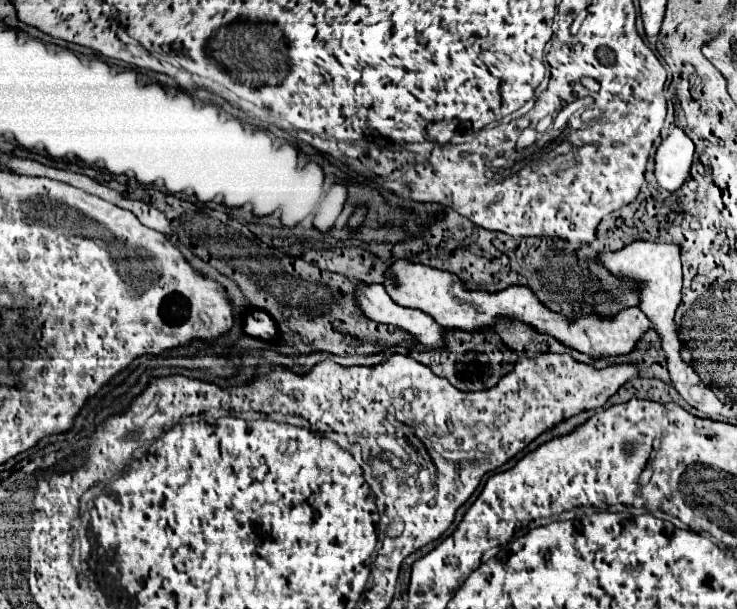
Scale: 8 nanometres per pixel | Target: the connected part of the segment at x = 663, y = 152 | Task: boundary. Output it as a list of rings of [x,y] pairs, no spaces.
[[[674,128],[658,146],[656,150],[656,180],[658,184],[674,192],[682,186],[690,172],[692,164],[692,154],[694,154],[694,144],[692,140],[684,134],[684,130]]]

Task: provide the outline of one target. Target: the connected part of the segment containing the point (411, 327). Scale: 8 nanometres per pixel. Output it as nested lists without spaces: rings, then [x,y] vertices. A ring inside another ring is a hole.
[[[354,282],[354,298],[358,308],[374,322],[392,324],[412,334],[426,348],[442,346],[442,326],[436,324],[428,314],[398,306],[382,284],[360,284]]]

